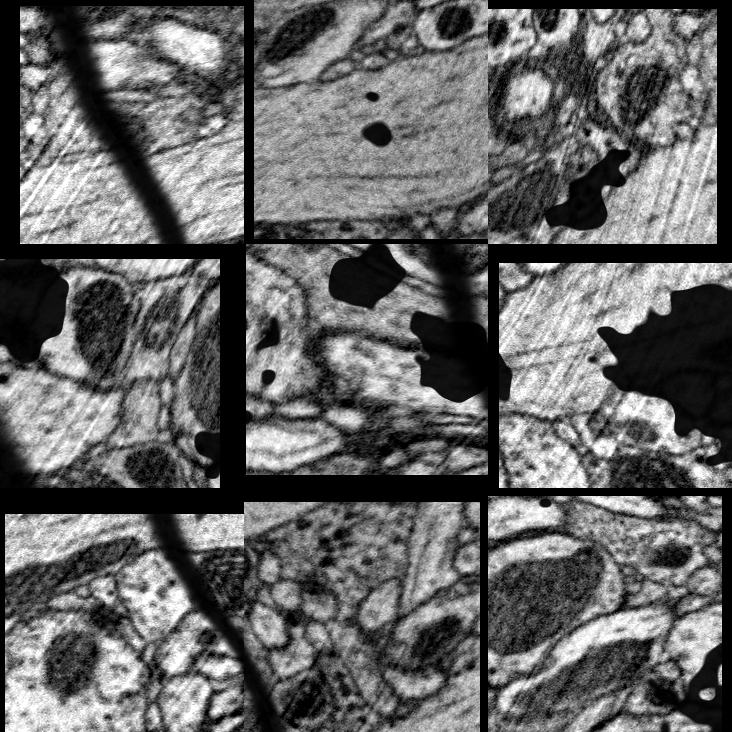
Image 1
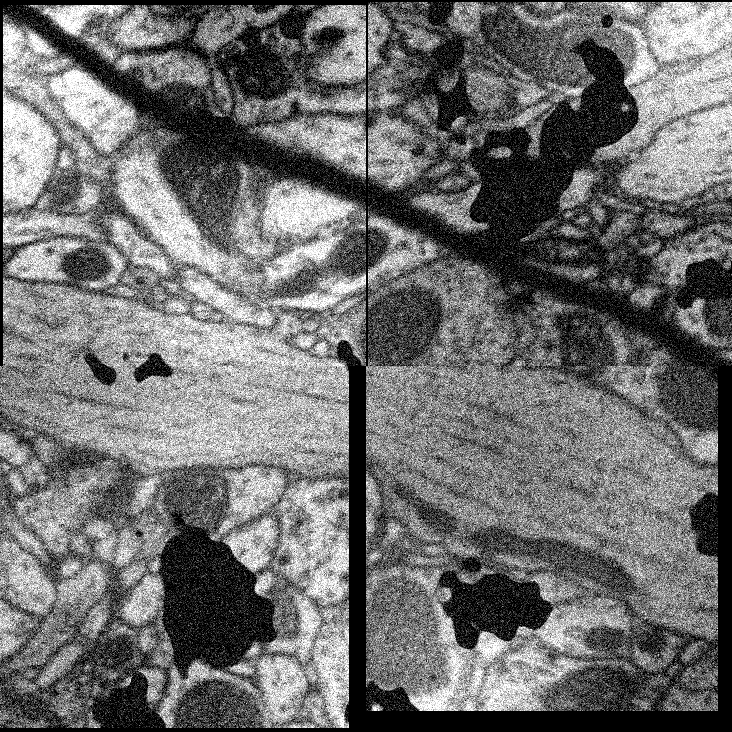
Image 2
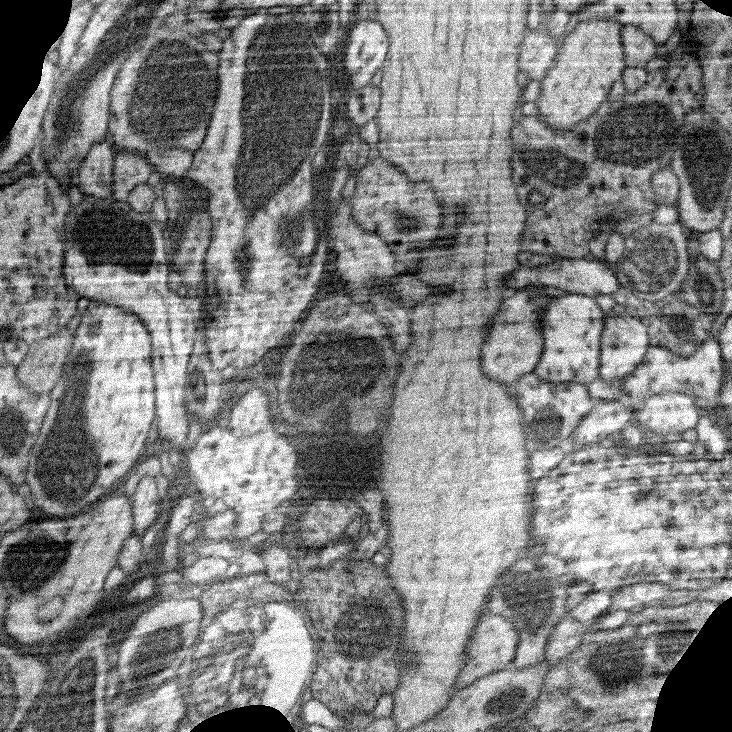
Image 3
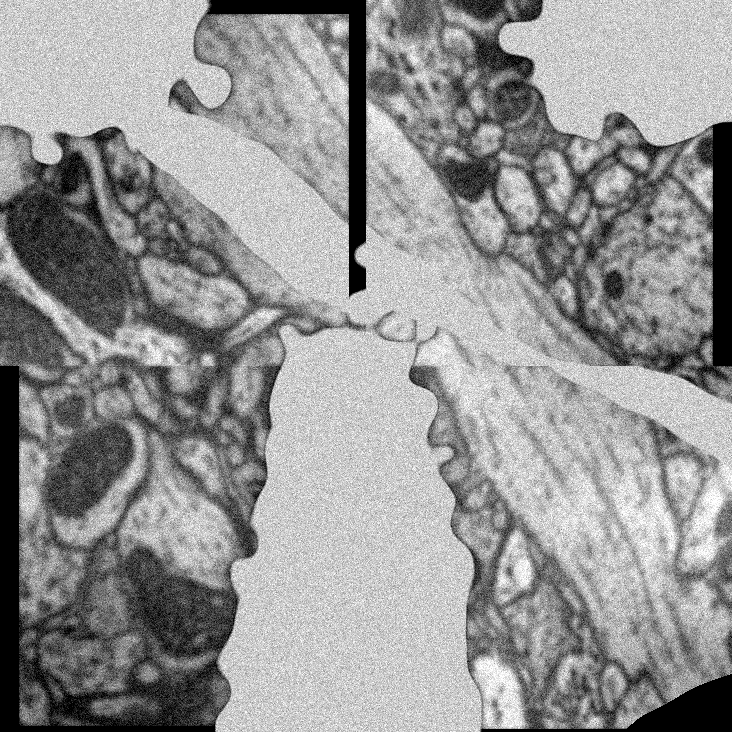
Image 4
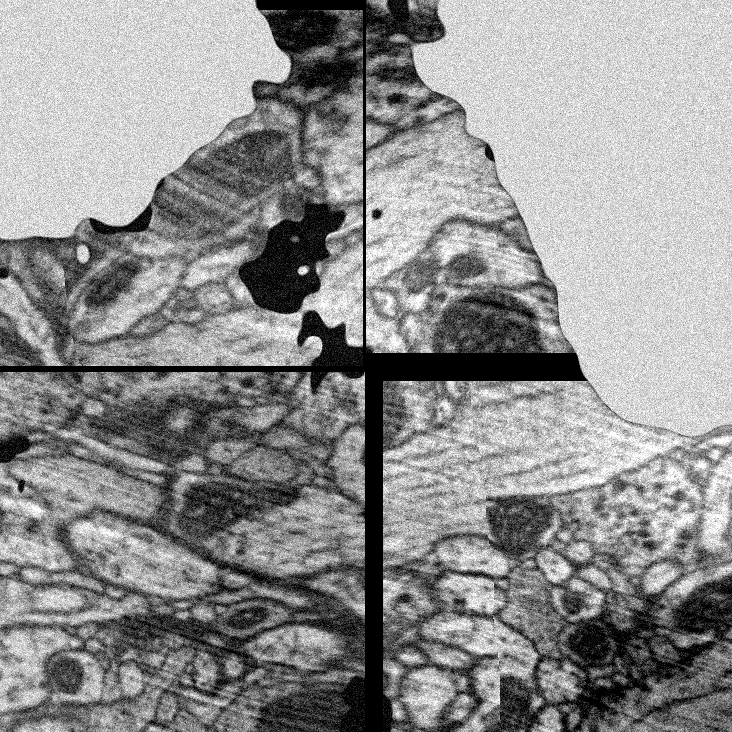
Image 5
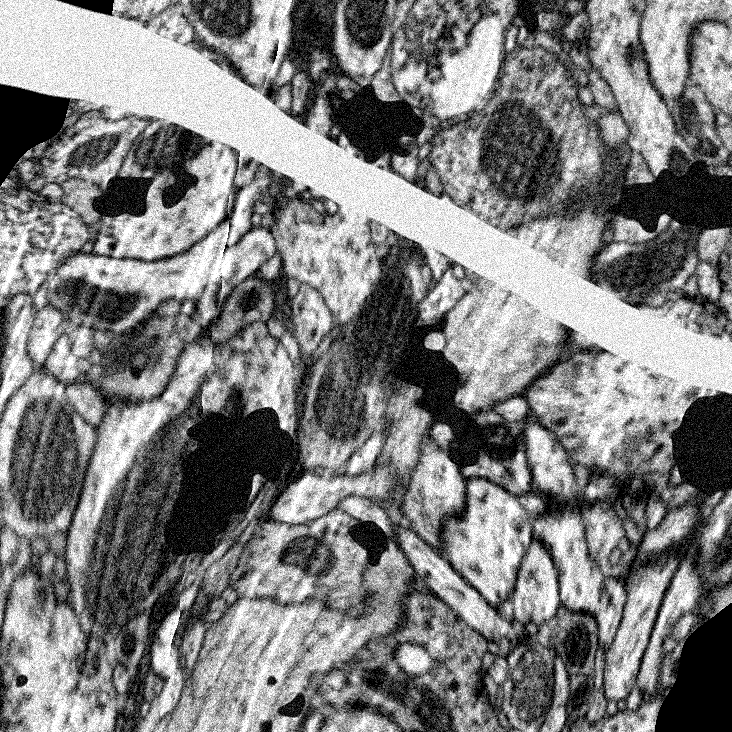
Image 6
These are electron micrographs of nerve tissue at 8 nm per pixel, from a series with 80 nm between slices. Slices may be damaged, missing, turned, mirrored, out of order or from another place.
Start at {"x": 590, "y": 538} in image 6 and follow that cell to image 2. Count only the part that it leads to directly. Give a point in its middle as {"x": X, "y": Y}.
{"x": 282, "y": 686}

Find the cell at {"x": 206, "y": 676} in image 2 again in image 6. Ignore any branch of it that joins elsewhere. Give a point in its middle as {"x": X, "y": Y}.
{"x": 578, "y": 583}

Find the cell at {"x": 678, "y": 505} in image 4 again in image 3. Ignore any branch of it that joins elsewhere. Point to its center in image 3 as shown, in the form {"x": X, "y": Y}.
{"x": 491, "y": 648}

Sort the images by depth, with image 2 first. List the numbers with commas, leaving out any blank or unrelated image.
2, 1, 5, 4, 3, 6

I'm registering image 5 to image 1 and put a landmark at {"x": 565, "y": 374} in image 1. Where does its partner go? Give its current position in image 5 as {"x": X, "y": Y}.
{"x": 392, "y": 232}

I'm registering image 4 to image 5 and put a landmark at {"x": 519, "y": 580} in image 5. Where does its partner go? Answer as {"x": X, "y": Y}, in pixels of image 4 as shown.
{"x": 520, "y": 150}

